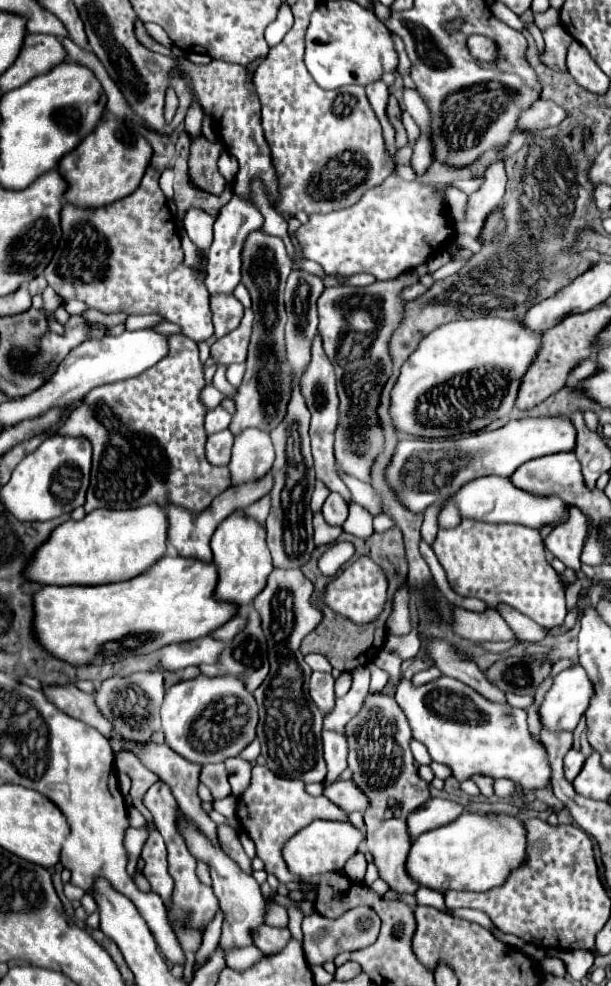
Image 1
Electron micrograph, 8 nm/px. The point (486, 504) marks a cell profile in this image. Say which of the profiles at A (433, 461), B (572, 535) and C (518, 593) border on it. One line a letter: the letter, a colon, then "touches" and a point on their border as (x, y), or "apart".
A: touches (480, 478)
B: touches (566, 520)
C: touches (501, 522)

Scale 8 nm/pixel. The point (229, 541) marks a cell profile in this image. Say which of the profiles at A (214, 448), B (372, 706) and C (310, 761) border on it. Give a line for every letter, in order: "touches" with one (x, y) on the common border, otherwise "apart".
A: apart
B: apart
C: touches (263, 586)

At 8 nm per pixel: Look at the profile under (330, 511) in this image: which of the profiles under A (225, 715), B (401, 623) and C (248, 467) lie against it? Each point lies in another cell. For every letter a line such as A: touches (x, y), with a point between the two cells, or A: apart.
A: apart
B: apart
C: apart

